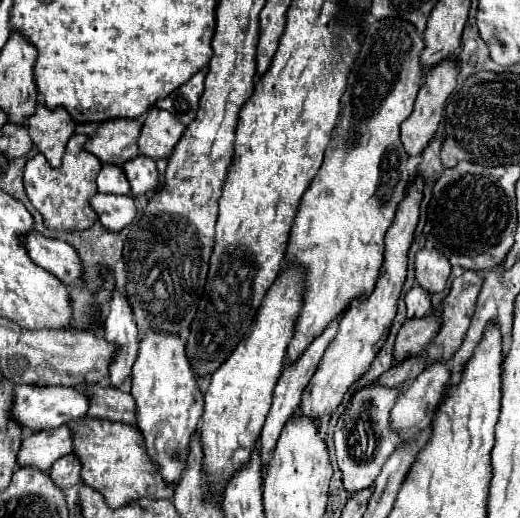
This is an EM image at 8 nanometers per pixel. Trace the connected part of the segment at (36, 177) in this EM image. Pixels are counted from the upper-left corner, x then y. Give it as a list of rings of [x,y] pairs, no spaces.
[[[75,134],[69,144],[63,158],[63,164],[57,168],[51,168],[47,158],[43,154],[37,154],[27,160],[25,164],[25,192],[31,200],[31,204],[43,214],[45,224],[49,228],[61,228],[61,230],[83,230],[97,222],[97,212],[91,208],[89,198],[97,194],[95,178],[101,172],[103,164],[97,160],[91,152],[85,150],[85,142],[89,136]]]

